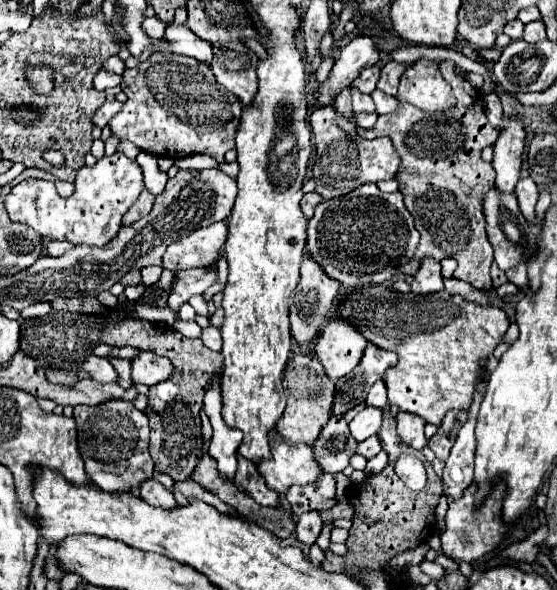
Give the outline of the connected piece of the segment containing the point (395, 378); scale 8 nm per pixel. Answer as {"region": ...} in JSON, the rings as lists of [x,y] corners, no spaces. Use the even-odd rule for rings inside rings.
{"region":[[[366,285],[348,293],[336,311],[338,319],[350,321],[366,337],[368,343],[378,349],[394,351],[398,355],[396,367],[384,373],[384,385],[388,389],[388,403],[396,405],[400,411],[420,415],[426,423],[440,425],[448,409],[468,409],[474,383],[478,377],[478,365],[488,363],[496,345],[508,329],[508,317],[500,307],[476,305],[466,301],[462,295],[452,295],[448,291],[438,291],[430,295],[416,295],[412,291],[398,293],[390,285]]]}

